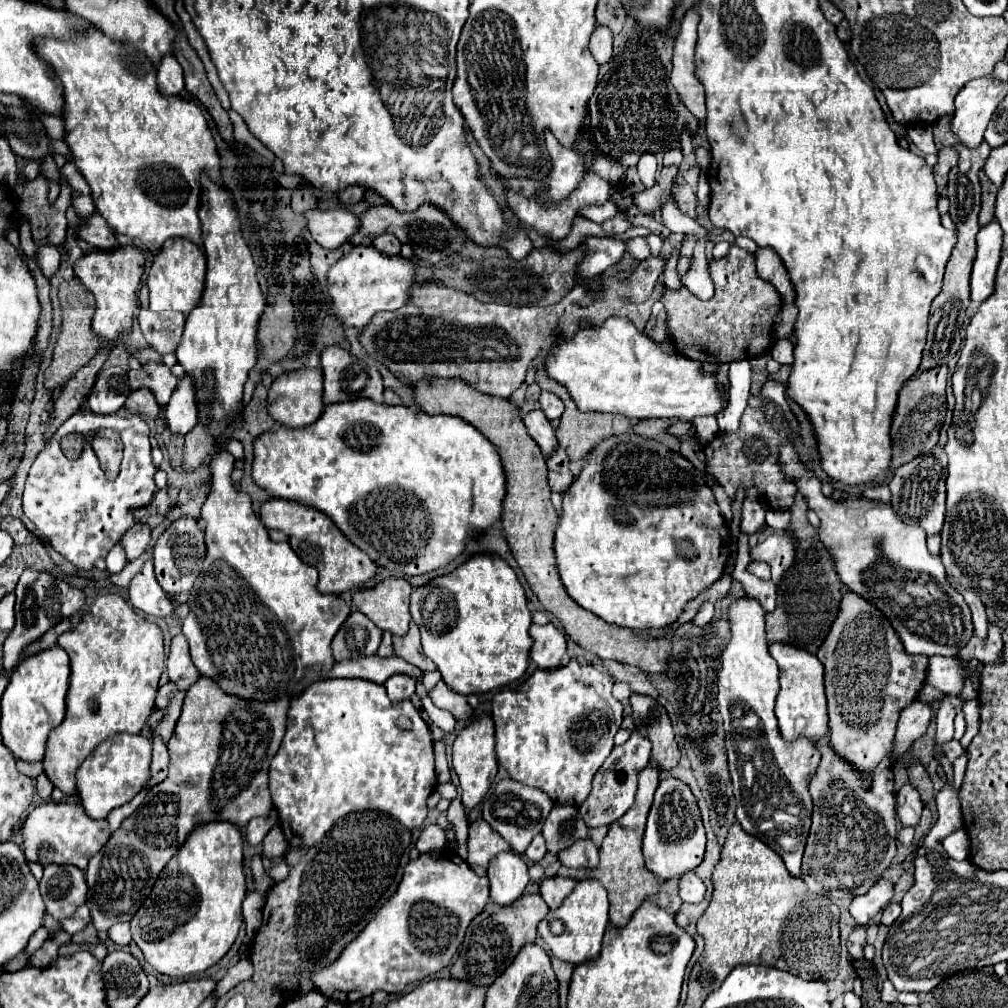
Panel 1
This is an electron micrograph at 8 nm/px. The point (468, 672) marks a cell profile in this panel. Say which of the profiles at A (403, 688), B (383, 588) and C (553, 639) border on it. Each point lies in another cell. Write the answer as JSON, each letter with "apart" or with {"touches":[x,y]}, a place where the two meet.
{"A":"apart","B":{"touches":[409,605]},"C":{"touches":[531,640]}}

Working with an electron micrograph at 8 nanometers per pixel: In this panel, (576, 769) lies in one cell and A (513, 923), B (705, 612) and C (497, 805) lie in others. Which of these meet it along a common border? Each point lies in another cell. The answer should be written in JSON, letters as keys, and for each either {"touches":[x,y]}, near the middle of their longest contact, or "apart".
{"A":"apart","B":"apart","C":{"touches":[534,787]}}

